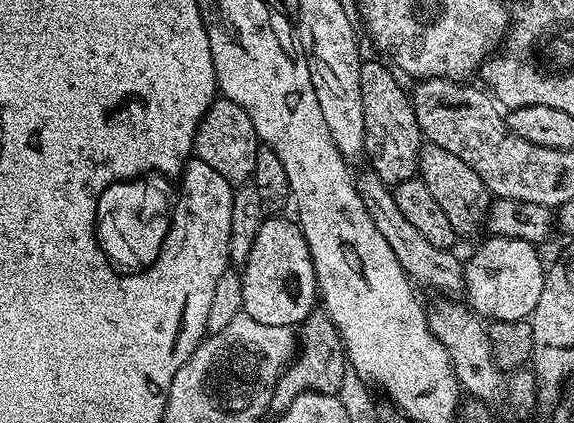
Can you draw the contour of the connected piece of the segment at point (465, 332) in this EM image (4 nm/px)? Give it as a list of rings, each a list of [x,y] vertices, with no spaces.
[[[440,299],[437,305],[429,304],[426,309],[428,326],[434,339],[438,339],[438,343],[442,343],[442,347],[446,347],[446,355],[450,355],[452,370],[461,390],[467,396],[478,398],[479,401],[493,403],[492,401],[505,396],[505,374],[494,363],[485,322],[469,308],[463,304],[460,306],[454,301],[456,300]]]

